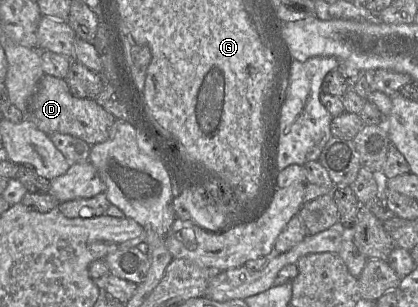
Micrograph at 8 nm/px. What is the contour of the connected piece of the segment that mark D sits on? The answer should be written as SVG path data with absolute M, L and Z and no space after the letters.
M44 75L40 80L26 112L26 120L47 135L68 134L89 145L105 142L112 134L115 117L101 107L95 99L74 97L64 79Z

